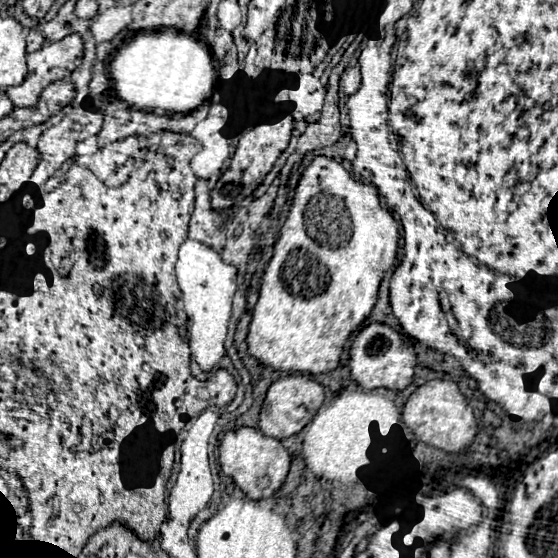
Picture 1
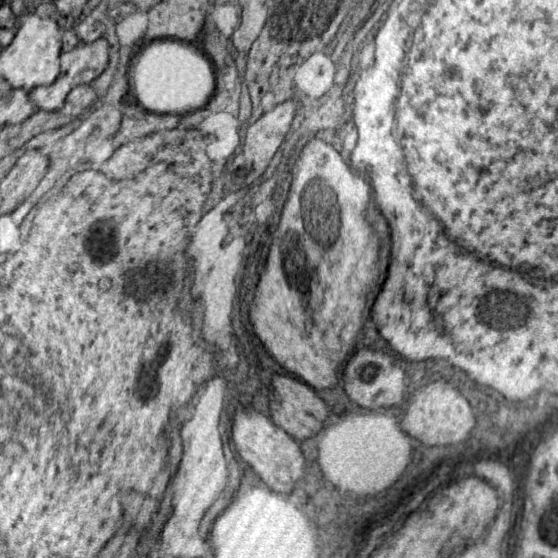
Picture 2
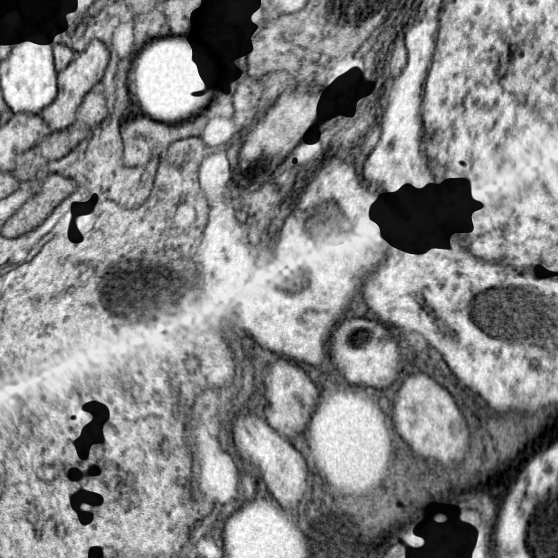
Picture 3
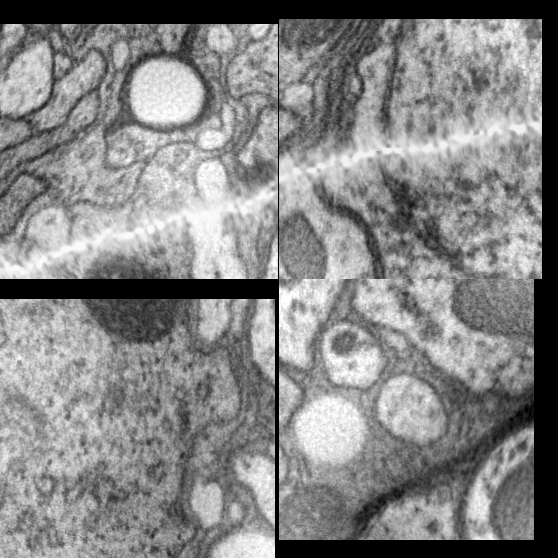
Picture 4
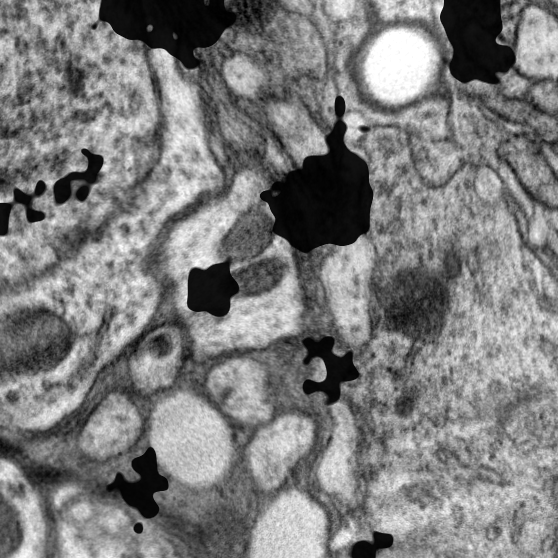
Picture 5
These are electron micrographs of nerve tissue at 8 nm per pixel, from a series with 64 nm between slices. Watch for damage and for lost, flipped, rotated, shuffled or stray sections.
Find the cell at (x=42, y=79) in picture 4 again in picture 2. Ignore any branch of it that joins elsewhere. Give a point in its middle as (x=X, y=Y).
(x=31, y=60)

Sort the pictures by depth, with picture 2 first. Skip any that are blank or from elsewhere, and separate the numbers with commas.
2, 1, 5, 3, 4

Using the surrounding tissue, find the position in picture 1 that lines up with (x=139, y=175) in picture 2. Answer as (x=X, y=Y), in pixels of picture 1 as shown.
(x=122, y=178)

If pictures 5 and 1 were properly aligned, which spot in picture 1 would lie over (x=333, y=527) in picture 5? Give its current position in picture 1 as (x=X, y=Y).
(x=195, y=543)

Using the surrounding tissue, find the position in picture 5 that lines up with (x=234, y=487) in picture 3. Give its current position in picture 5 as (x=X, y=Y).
(x=317, y=479)

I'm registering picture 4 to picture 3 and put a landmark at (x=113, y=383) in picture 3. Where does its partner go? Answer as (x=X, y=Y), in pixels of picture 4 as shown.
(x=132, y=407)

